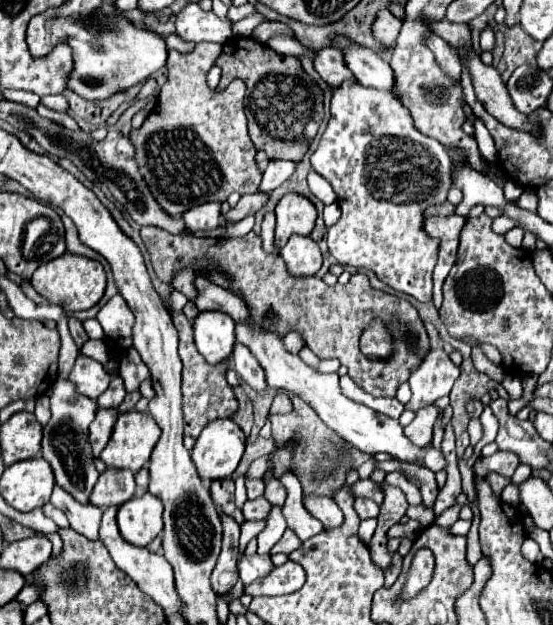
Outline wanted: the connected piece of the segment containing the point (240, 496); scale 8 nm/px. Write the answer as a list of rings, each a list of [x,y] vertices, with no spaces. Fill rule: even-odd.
[[[238,477],[235,479],[235,492],[234,492],[234,499],[235,504],[238,508],[242,508],[244,503],[247,501],[247,493],[246,493],[246,487],[245,487],[245,478],[244,477]]]

